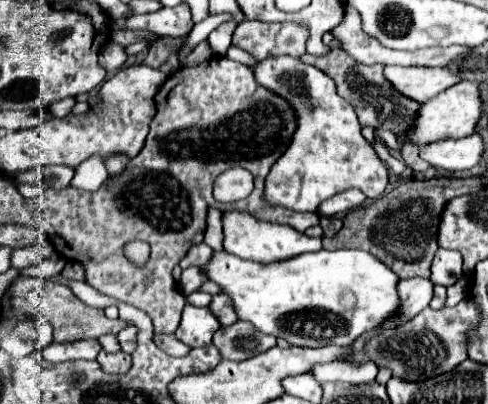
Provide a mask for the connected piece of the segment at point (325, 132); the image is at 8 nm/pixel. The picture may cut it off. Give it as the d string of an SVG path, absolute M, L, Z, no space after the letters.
M268 57L266 61L258 61L252 71L254 71L258 85L270 89L272 93L278 93L280 97L286 97L286 101L290 101L290 107L298 115L296 131L292 135L292 141L290 141L286 153L282 153L282 157L272 165L272 169L266 177L266 199L272 205L288 207L294 211L312 211L314 213L314 211L318 211L318 205L324 199L328 199L340 191L346 191L350 187L360 189L370 199L376 199L384 193L384 187L388 185L388 169L378 159L378 155L370 147L370 143L362 137L354 107L350 107L350 103L346 103L336 93L336 85L326 73L322 73L320 69L306 65L294 57Z

